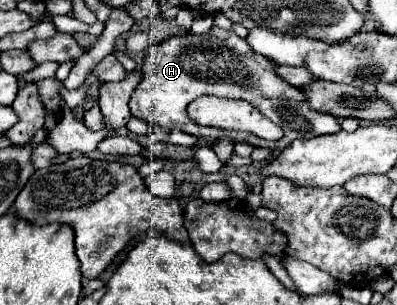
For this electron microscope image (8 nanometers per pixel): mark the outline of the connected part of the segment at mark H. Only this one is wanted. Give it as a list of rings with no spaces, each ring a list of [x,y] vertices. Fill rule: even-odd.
[[[212,27],[204,35],[186,33],[178,37],[168,37],[162,43],[154,45],[146,55],[144,79],[138,83],[138,87],[130,97],[130,113],[136,119],[144,119],[148,127],[178,129],[194,137],[206,137],[210,141],[218,141],[218,139],[246,141],[254,147],[268,147],[272,151],[282,151],[286,145],[290,145],[294,139],[300,137],[310,139],[318,135],[336,133],[342,129],[336,117],[328,113],[312,111],[304,99],[304,93],[298,87],[292,87],[286,81],[282,81],[276,75],[274,67],[276,65],[270,59],[252,51],[252,47],[244,39],[240,39],[234,31]],[[206,93],[220,93],[222,97],[230,97],[230,99],[238,97],[250,101],[284,131],[284,137],[278,141],[264,141],[252,133],[236,133],[236,131],[224,131],[224,129],[202,127],[192,123],[188,119],[186,107],[190,101]]]

